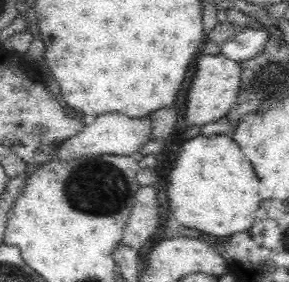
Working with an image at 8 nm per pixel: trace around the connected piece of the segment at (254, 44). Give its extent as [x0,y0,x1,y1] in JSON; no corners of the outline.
[221,28,269,61]

